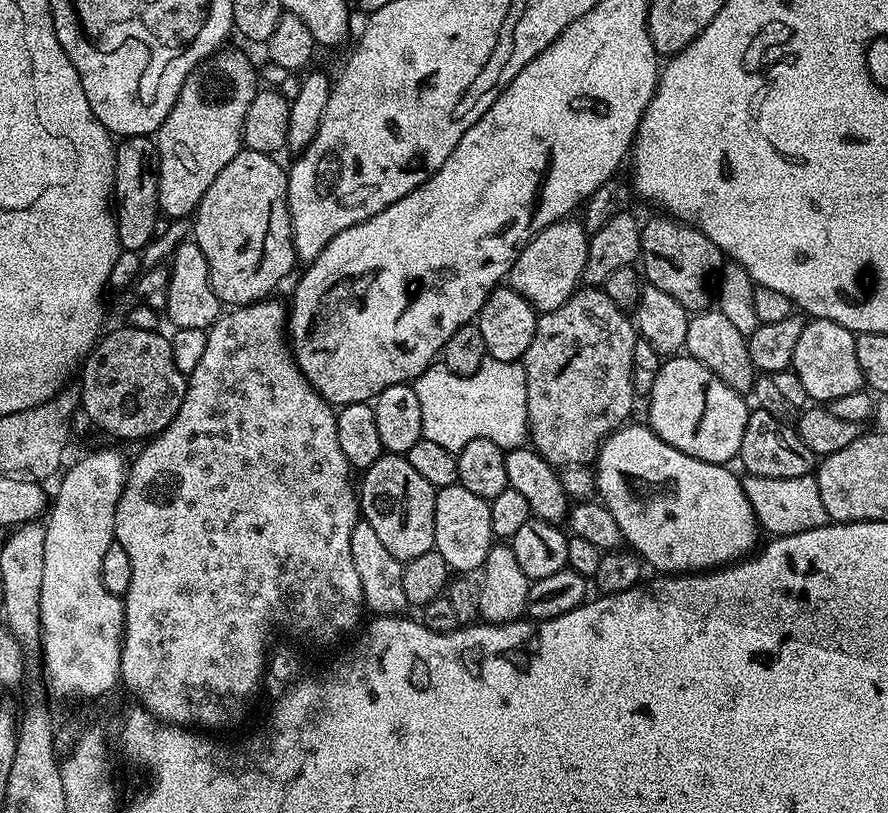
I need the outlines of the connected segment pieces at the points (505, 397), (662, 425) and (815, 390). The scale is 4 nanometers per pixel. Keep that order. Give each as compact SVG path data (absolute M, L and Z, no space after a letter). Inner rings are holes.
M491 358L473 376L459 376L443 366L433 366L414 382L418 406L422 406L423 439L436 442L450 453L458 453L466 442L474 438L490 438L499 448L525 447L528 434L528 403L526 402L526 374L519 363L498 362Z
M677 354L661 363L658 378L654 378L654 386L646 397L648 403L646 423L658 434L658 438L662 438L662 442L674 446L674 450L682 450L682 454L698 458L702 462L727 465L732 462L728 460L735 461L739 457L742 434L746 434L750 404L744 400L746 399L741 393L718 378L717 374L708 369L703 362L687 354Z
M812 318L805 323L798 338L798 347L794 349L791 371L802 378L802 386L806 386L809 398L816 402L827 402L842 398L845 394L854 394L865 387L855 345L856 336L846 330L846 326L838 326L838 322Z

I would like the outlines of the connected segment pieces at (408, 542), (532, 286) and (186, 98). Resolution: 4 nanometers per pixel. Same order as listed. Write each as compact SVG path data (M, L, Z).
M385 454L369 468L363 469L358 480L358 512L363 523L377 532L386 550L401 562L418 558L434 548L434 502L437 489L408 461L404 454Z
M565 218L546 226L522 251L516 253L516 260L506 277L507 283L515 292L522 294L537 313L558 310L558 306L578 291L586 266L589 239L588 229L576 218Z
M228 51L215 52L190 73L180 97L166 114L166 122L154 134L158 157L156 189L165 217L191 217L206 190L210 190L210 182L242 151L246 110L250 110L258 91L258 72L252 69L246 53Z

